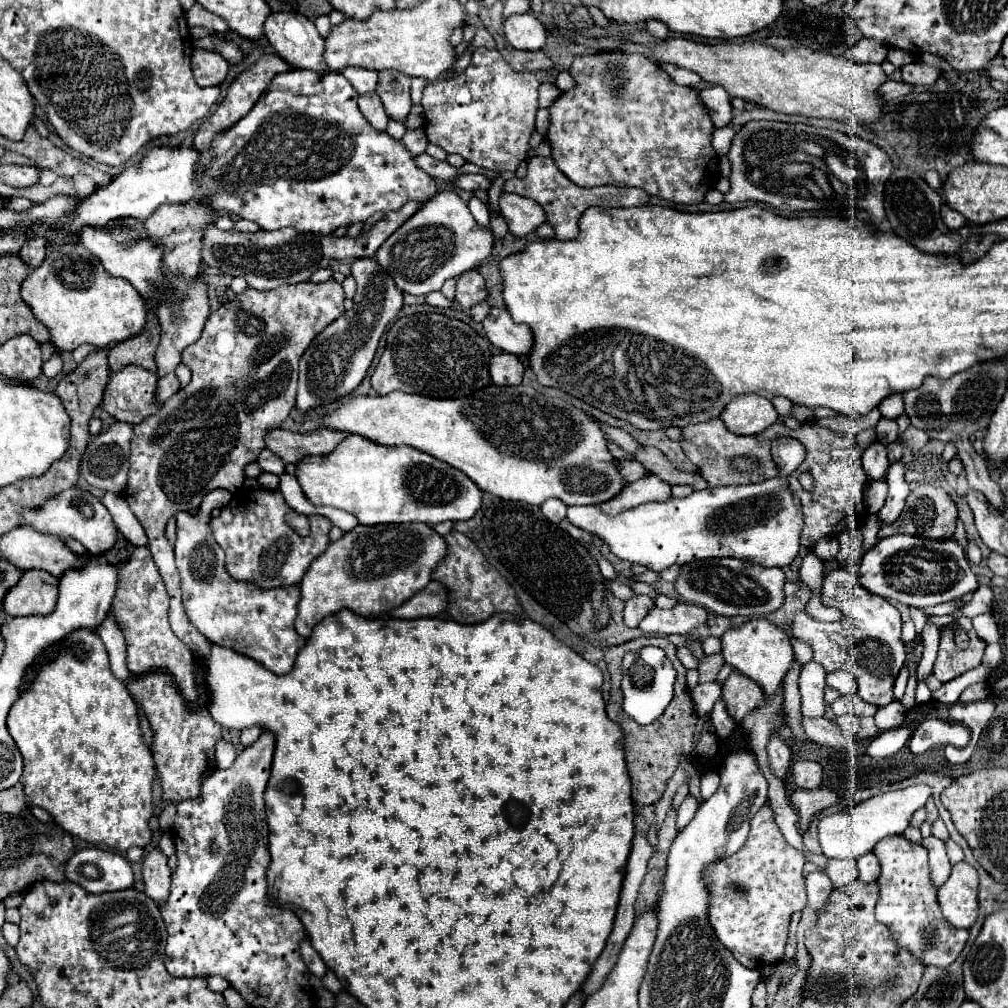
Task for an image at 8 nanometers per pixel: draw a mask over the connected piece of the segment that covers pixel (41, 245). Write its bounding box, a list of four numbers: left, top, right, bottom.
[19,239,47,267]

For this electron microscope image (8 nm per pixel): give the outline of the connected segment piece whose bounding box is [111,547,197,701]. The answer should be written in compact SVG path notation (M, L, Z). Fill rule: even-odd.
M137 547L129 561L121 565L117 573L117 593L113 599L113 617L123 631L125 647L127 647L127 667L133 675L143 675L147 671L155 671L161 667L169 671L177 681L181 695L187 701L197 701L197 681L195 681L195 667L191 649L171 631L167 621L169 611L169 595L165 591L163 579L151 559L147 547Z

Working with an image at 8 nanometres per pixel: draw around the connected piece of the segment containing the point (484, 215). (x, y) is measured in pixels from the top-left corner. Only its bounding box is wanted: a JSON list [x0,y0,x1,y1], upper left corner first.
[469,197,489,227]

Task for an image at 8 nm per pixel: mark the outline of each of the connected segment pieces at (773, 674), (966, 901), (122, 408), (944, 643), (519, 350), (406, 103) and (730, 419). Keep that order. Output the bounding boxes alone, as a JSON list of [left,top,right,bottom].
[[721,619,793,697],[937,861,979,929],[103,365,161,425],[933,617,985,683],[483,309,533,355],[377,71,411,121],[721,393,779,435]]

